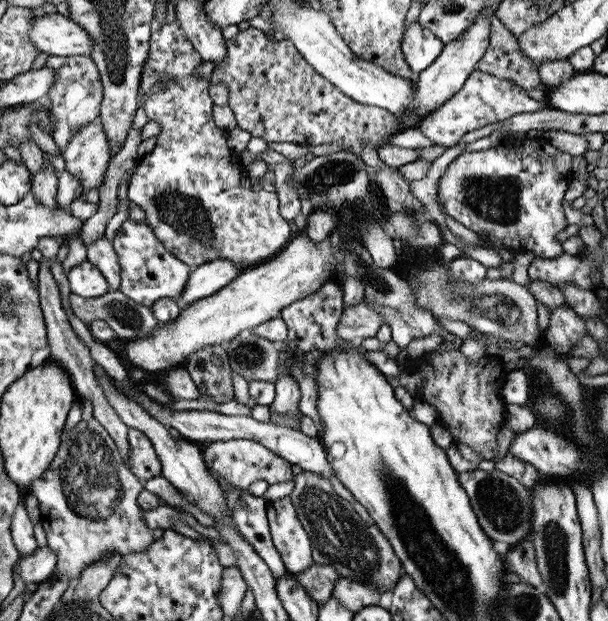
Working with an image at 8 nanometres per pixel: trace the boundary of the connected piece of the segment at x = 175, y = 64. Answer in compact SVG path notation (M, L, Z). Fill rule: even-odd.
M176 20L154 30L149 43L147 58L151 60L147 64L149 68L165 71L166 78L143 96L143 108L149 120L159 122L161 132L156 136L151 152L135 164L127 187L128 199L145 211L146 225L154 230L167 249L179 260L187 260L191 268L219 258L233 260L242 270L265 263L281 252L293 237L289 222L279 214L278 194L268 191L255 193L250 186L241 187L246 176L245 167L241 158L227 146L228 132L217 128L213 122L215 104L211 99L211 81L195 72L203 57L191 40L185 39Z

